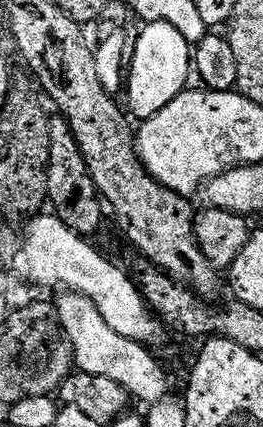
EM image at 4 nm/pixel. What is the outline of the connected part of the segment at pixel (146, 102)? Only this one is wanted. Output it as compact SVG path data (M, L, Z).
M167 21L150 22L142 28L143 32L133 44L126 86L132 108L141 118L148 118L165 108L186 89L193 70L193 52L191 44L181 36L181 32Z

